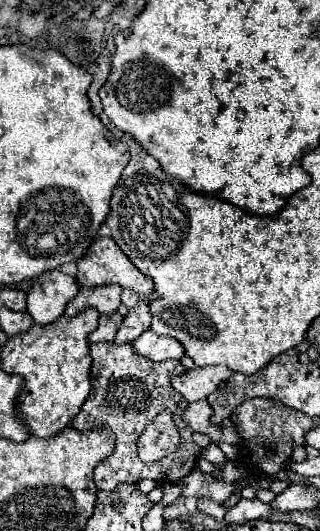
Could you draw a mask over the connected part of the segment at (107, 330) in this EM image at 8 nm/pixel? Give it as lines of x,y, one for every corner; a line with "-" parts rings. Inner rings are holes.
114,313
114,315
102,315
98,329
88,335
88,341
90,343
98,343
98,341
112,343
116,333
118,333
118,329
120,329
120,325
122,325
122,315
118,315
118,313

